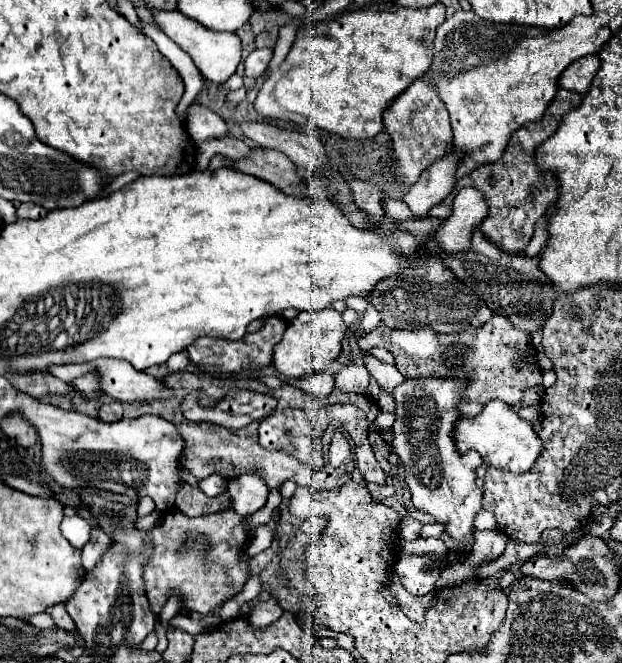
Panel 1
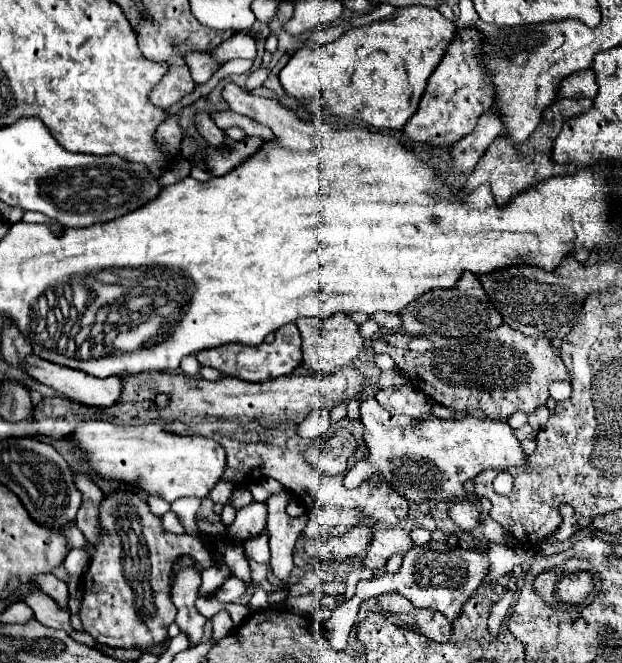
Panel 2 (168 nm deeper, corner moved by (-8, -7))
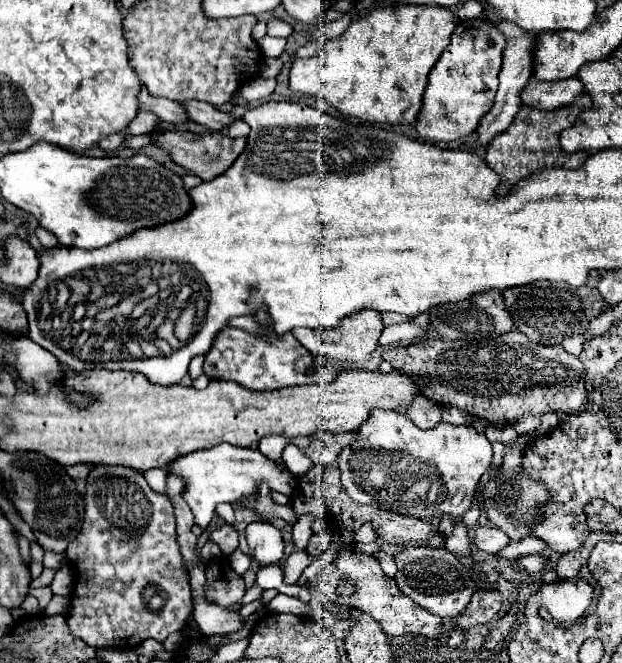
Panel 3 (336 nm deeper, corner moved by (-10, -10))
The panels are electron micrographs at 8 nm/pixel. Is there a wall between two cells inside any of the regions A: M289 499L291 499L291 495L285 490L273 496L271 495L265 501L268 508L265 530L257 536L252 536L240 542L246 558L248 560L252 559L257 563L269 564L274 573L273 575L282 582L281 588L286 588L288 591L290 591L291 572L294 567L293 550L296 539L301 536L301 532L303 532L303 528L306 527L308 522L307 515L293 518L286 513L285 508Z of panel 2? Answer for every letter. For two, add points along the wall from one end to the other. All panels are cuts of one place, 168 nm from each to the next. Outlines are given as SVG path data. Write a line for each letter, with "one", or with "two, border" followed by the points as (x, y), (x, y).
A: two, border (265, 529), (268, 535), (269, 563)

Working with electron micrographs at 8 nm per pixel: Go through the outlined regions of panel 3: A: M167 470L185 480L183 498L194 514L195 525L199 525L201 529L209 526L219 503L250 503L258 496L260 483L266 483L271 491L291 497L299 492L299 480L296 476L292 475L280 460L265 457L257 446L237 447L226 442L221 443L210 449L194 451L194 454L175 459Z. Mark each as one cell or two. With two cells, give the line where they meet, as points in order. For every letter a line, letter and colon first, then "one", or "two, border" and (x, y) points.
A: one

